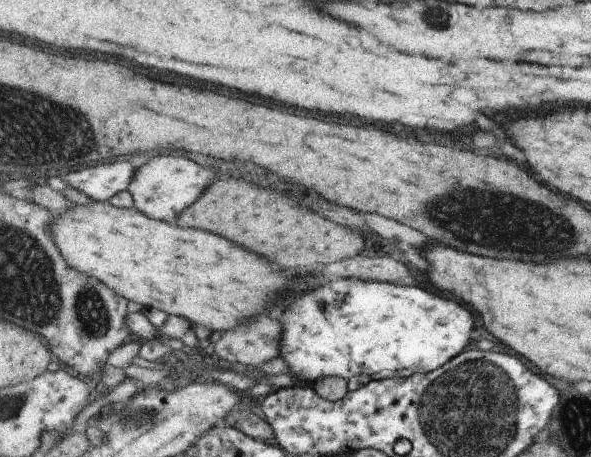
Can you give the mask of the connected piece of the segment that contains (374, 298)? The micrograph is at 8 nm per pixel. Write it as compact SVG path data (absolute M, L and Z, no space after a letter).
M338 279L300 297L298 303L286 311L284 327L286 333L281 344L281 358L286 359L290 374L312 385L327 377L352 379L366 375L370 380L385 380L396 376L411 378L418 373L430 373L460 355L472 343L476 317L456 299L448 299L430 289L362 279Z

